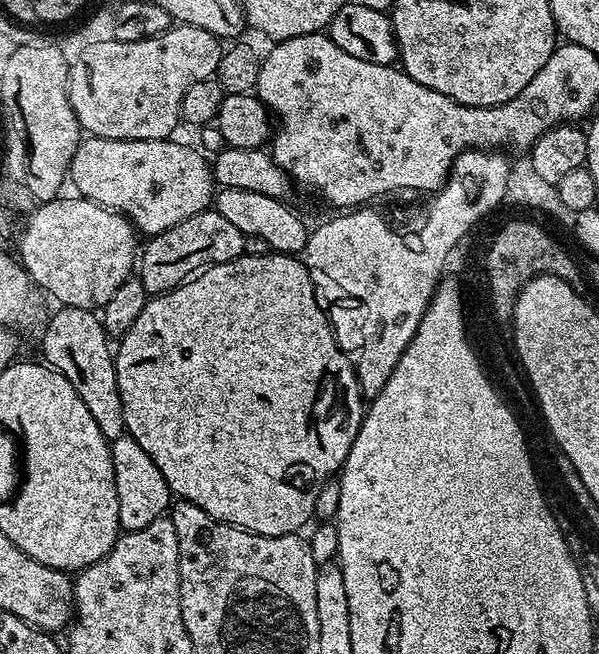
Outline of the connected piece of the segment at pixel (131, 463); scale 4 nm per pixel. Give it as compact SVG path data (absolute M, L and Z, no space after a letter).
M123 435L111 441L112 461L114 462L114 486L118 490L118 518L121 529L131 534L150 526L150 522L161 519L169 511L174 497L162 470L154 466L154 458L134 442L130 435Z

